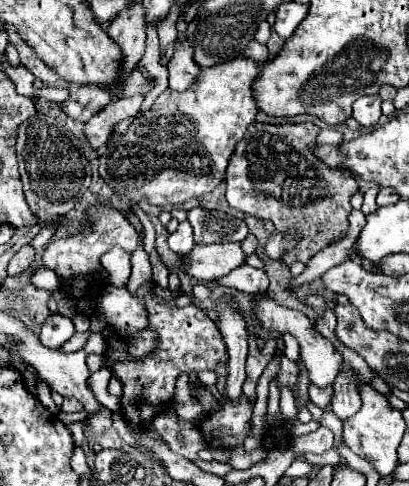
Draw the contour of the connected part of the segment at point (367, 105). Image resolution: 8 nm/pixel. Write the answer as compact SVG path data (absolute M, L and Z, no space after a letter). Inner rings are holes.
M364 95L362 99L356 99L352 117L364 127L374 127L378 123L378 119L382 117L380 103L382 103L382 99L378 95Z

